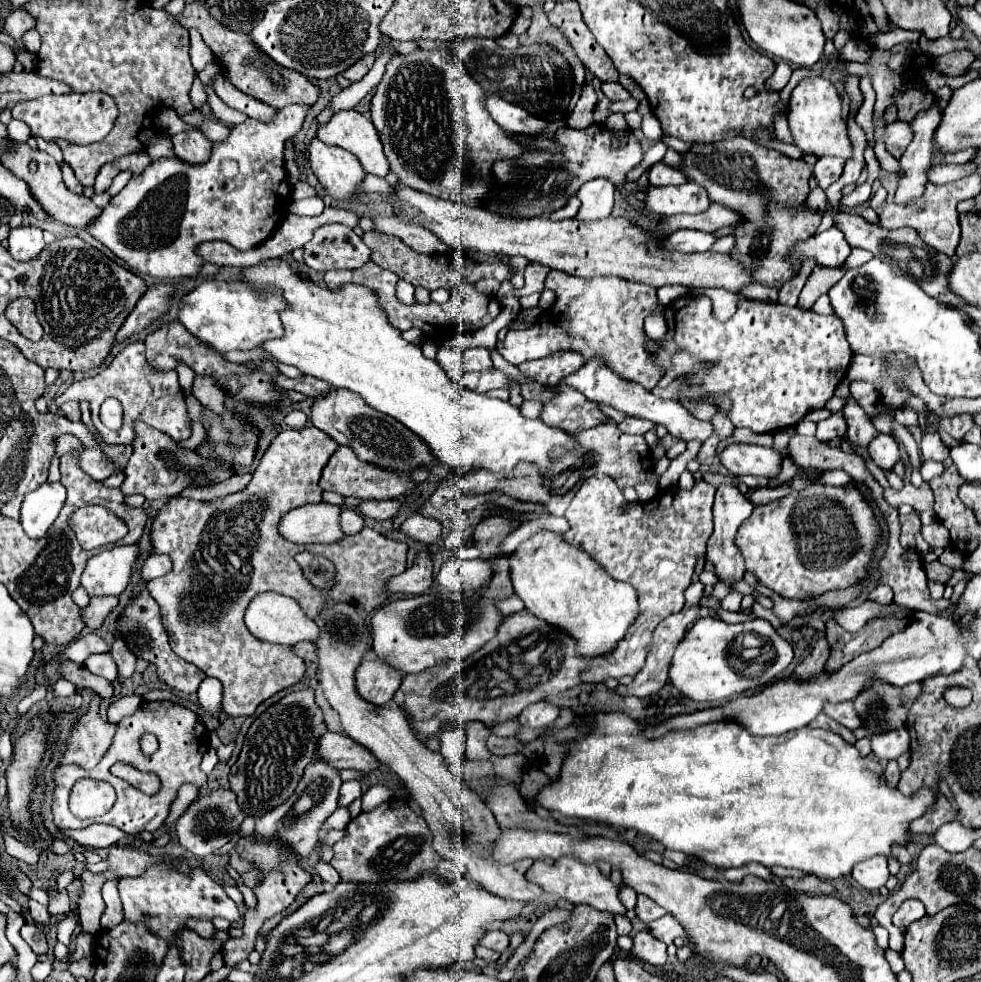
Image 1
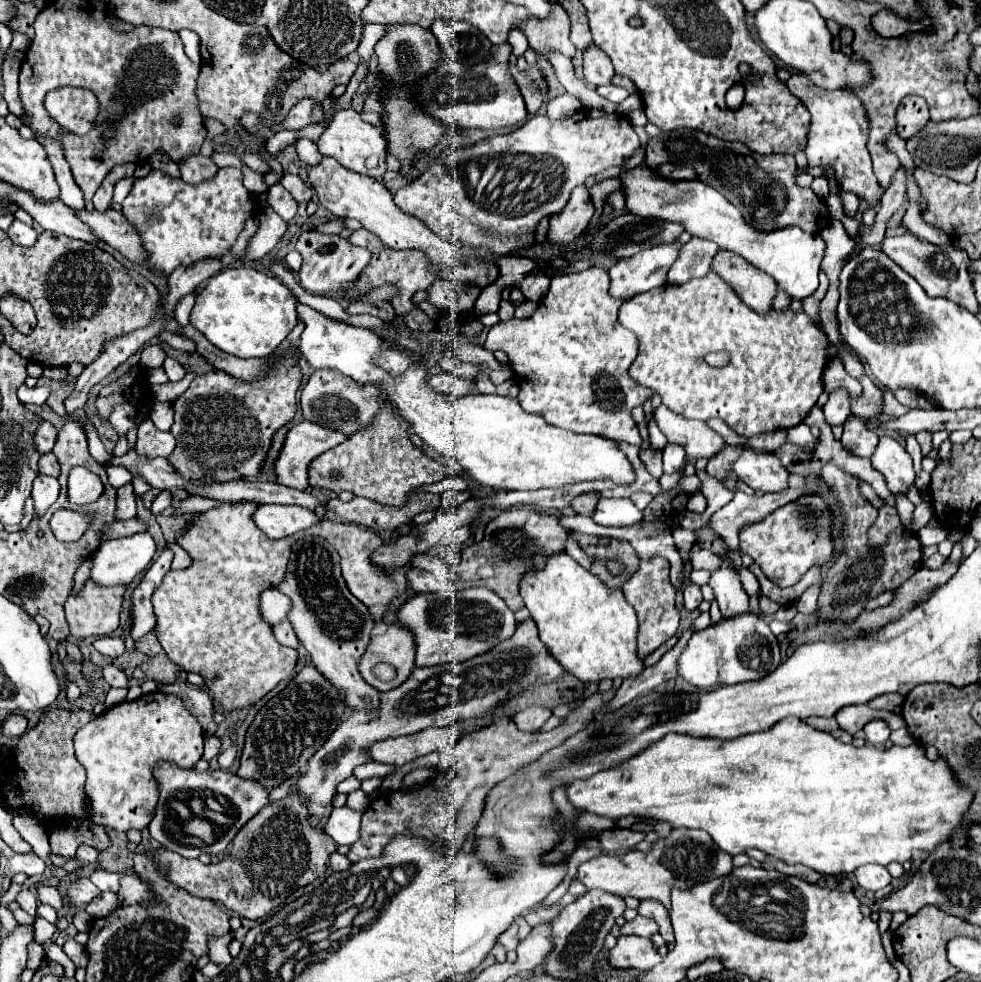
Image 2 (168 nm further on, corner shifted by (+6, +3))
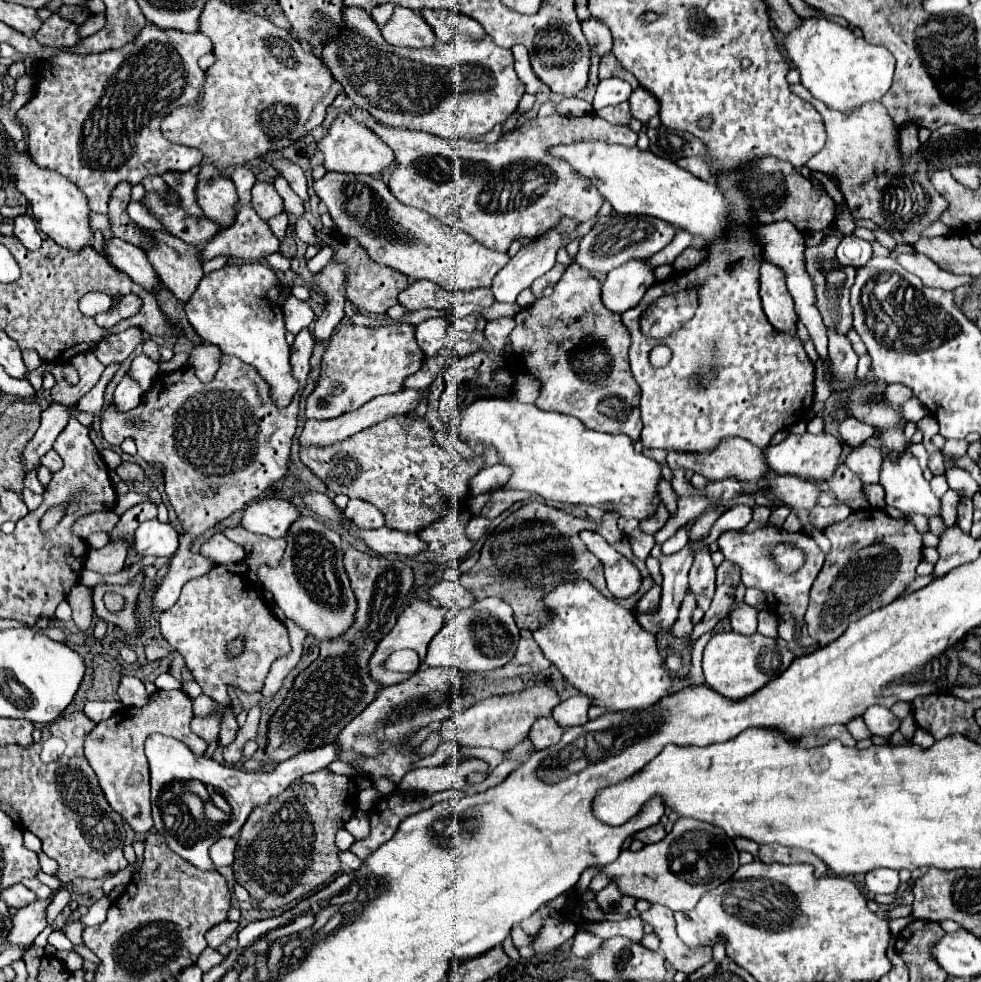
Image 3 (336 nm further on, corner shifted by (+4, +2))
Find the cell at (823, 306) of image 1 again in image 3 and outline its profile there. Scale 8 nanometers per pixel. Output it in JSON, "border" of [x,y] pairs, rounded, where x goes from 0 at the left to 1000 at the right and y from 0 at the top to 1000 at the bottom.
{"border":[[[870,239],[860,240],[852,254],[852,263],[857,270],[869,270],[872,273],[883,269],[889,260],[889,249]]]}

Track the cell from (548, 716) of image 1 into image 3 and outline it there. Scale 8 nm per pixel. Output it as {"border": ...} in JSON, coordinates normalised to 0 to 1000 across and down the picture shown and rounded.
{"border":[[[549,731],[541,739],[539,752],[541,752],[545,764],[551,764],[551,762],[560,762],[566,756],[570,756],[572,747],[574,747],[574,741],[570,737],[566,737],[564,731]]]}

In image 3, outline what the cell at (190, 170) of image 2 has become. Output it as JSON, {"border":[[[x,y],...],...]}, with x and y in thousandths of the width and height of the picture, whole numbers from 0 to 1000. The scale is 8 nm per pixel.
{"border":[[[221,179],[215,183],[203,183],[199,191],[203,210],[207,212],[209,220],[227,228],[227,232],[240,226],[240,206],[242,196],[238,185],[231,179]]]}

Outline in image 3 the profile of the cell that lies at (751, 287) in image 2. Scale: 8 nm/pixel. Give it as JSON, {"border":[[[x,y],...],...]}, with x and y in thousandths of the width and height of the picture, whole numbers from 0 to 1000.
{"border":[[[776,267],[774,273],[774,301],[784,328],[796,338],[810,340],[812,320],[800,291],[800,279],[784,267]]]}

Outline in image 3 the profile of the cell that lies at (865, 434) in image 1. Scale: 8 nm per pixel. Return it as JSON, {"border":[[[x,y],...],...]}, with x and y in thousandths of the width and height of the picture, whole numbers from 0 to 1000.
{"border":[[[878,452],[863,462],[861,473],[880,489],[880,493],[890,493],[890,491],[896,491],[898,468],[900,468],[900,462],[896,456]]]}

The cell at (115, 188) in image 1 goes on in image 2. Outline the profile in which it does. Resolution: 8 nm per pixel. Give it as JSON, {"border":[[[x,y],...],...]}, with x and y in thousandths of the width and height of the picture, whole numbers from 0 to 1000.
{"border":[[[123,182],[123,186],[119,186],[119,190],[117,190],[115,205],[117,205],[117,207],[123,207],[123,205],[131,199],[134,190],[136,190],[136,182]]]}

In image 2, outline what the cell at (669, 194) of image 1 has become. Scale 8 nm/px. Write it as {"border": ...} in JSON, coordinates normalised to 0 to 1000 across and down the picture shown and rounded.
{"border":[[[660,168],[649,170],[633,170],[631,176],[631,192],[637,199],[637,213],[645,219],[653,221],[672,221],[678,225],[686,225],[698,231],[704,241],[723,243],[733,249],[733,254],[747,256],[759,262],[764,268],[784,278],[794,294],[798,294],[806,304],[819,307],[829,300],[835,292],[835,270],[841,258],[841,245],[837,239],[827,239],[817,235],[814,231],[798,231],[790,235],[772,235],[759,223],[753,211],[743,207],[733,195],[715,186],[713,182],[704,184],[688,184],[670,178],[668,172]]]}

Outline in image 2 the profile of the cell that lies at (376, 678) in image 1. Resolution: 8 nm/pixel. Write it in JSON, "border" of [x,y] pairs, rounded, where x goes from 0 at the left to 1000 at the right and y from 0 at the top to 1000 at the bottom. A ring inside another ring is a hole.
{"border":[[[401,634],[390,647],[378,649],[374,663],[366,673],[366,683],[374,696],[378,696],[384,704],[397,704],[407,700],[423,681],[423,651],[421,645],[409,636]],[[384,675],[399,675],[405,681],[405,689],[399,696],[390,696],[382,691],[378,685],[380,677]]]}

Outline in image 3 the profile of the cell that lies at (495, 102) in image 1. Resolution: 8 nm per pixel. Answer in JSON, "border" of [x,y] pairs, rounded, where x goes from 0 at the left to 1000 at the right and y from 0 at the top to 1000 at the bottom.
{"border":[[[366,8],[352,10],[354,29],[346,35],[346,39],[329,49],[329,65],[337,71],[339,79],[350,86],[350,92],[362,104],[362,108],[374,112],[388,126],[399,126],[403,130],[415,132],[431,132],[456,143],[486,143],[488,138],[503,132],[503,128],[513,126],[519,116],[527,112],[529,102],[535,96],[535,86],[525,75],[523,53],[509,49],[498,37],[494,37],[492,41],[480,41],[472,35],[466,35],[458,45],[443,43],[443,47],[429,51],[403,49],[392,45],[388,31],[378,20],[376,12],[370,12]]]}

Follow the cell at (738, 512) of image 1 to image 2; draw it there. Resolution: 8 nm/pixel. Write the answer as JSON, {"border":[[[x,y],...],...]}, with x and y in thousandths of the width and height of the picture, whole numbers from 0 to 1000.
{"border":[[[735,567],[735,571],[735,579],[725,584],[723,596],[729,602],[737,630],[745,630],[764,622],[764,606],[757,602],[753,586],[745,577],[747,571],[743,567]]]}

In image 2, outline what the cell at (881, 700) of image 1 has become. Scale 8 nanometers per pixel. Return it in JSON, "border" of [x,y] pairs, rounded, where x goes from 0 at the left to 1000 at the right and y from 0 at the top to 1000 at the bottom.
{"border":[[[898,708],[898,712],[890,712],[890,716],[884,716],[884,718],[910,724],[914,718],[918,718],[918,708]]]}

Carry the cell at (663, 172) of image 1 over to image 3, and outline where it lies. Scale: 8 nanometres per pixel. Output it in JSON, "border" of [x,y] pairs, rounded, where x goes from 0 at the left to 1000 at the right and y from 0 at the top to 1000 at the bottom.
{"border":[[[694,161],[690,167],[692,167],[692,171],[704,175],[706,179],[710,179],[715,183],[725,183],[725,175],[723,175],[721,167],[717,165],[717,161]]]}

